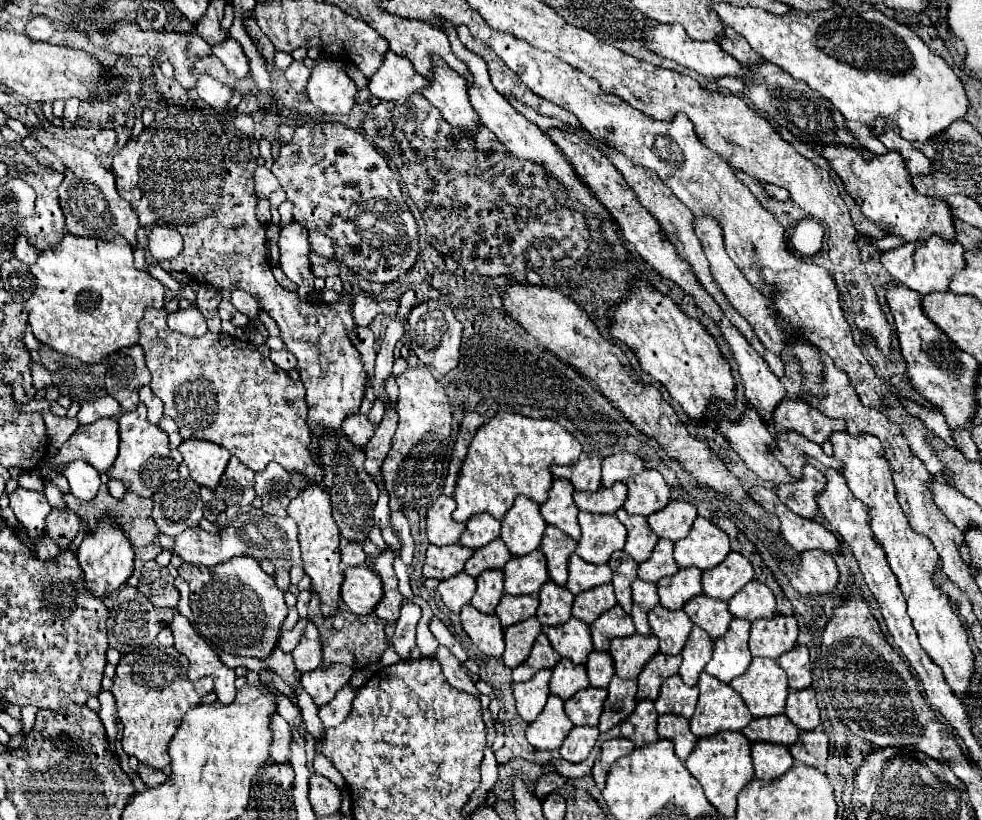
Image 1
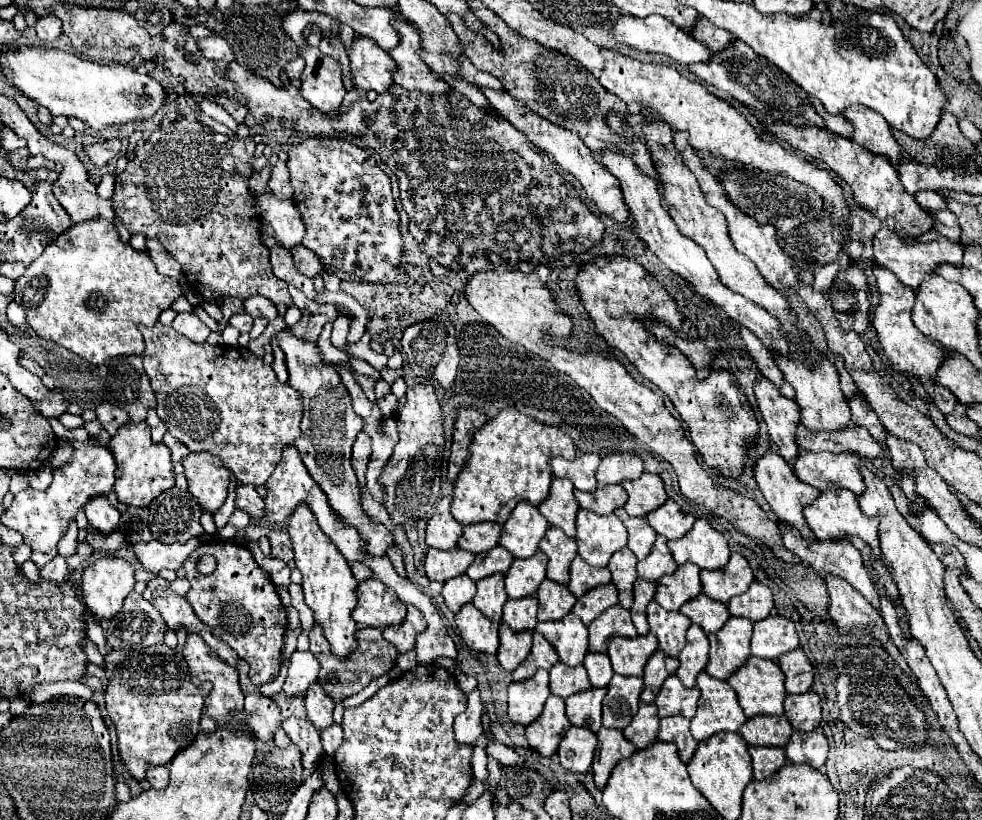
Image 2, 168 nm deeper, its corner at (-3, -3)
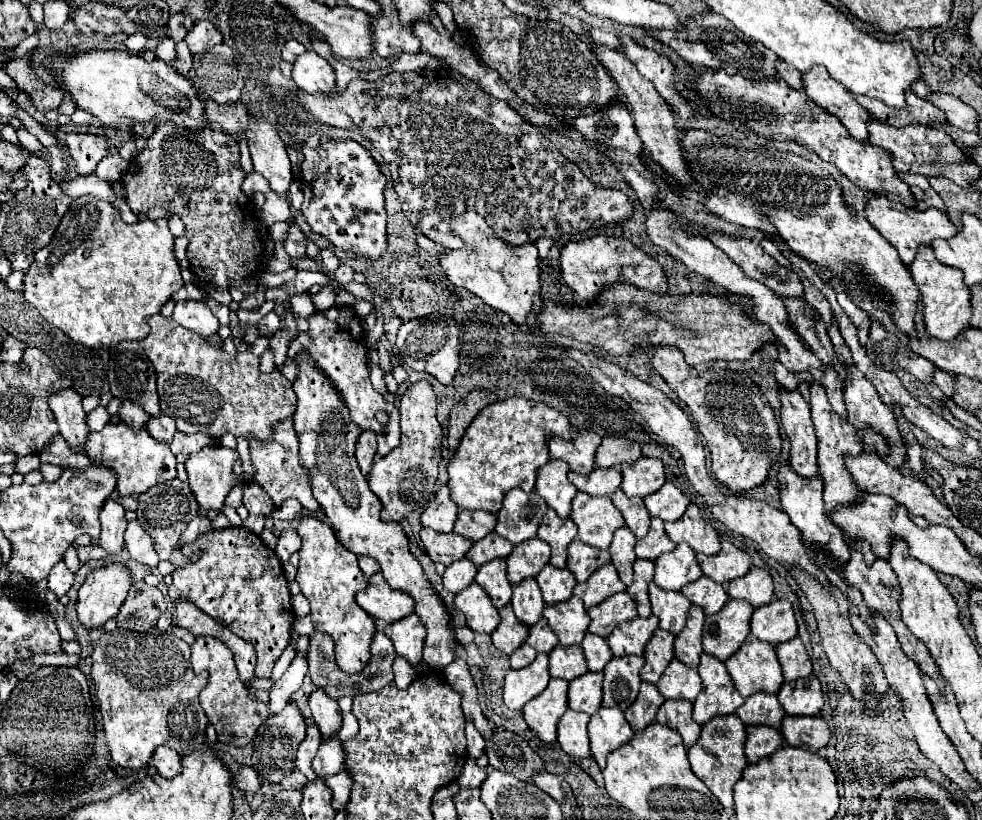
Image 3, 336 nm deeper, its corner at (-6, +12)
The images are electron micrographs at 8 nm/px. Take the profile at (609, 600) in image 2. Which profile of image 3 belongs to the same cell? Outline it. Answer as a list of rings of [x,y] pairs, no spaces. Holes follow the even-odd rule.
[[[606,564],[602,568],[598,568],[586,582],[576,584],[574,594],[584,600],[586,608],[596,606],[598,602],[606,600],[608,596],[626,590],[626,586],[622,584],[622,580],[618,578],[618,572],[614,568],[614,564]]]

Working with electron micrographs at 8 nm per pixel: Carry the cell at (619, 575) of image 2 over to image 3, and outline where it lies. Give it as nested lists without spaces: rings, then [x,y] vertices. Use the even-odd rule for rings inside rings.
[[[622,526],[614,532],[614,540],[612,540],[612,546],[610,546],[612,564],[616,566],[620,580],[626,586],[632,584],[632,564],[636,560],[634,544],[636,544],[636,536],[626,526]]]

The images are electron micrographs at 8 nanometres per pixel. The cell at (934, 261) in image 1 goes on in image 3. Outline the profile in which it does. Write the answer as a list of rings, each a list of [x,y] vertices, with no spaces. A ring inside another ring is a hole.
[[[876,196],[866,206],[866,220],[898,250],[900,260],[908,266],[914,262],[916,252],[922,244],[932,244],[938,238],[954,238],[958,228],[950,224],[948,216],[936,208],[928,208],[926,212],[918,212],[916,208],[908,208],[900,202],[890,202],[886,196]]]

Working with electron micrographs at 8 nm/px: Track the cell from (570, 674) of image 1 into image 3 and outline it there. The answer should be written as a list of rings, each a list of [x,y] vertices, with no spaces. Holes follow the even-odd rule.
[[[556,646],[550,652],[550,676],[562,680],[574,680],[588,672],[588,664],[582,646]]]

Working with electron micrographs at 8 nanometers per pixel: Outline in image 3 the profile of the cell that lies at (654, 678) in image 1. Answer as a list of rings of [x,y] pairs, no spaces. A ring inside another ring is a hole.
[[[658,628],[654,632],[654,636],[650,638],[650,642],[646,644],[646,650],[644,650],[644,668],[640,670],[640,678],[644,682],[650,682],[650,684],[656,684],[658,678],[662,676],[662,672],[666,670],[666,666],[670,664],[670,660],[674,658],[674,634]]]

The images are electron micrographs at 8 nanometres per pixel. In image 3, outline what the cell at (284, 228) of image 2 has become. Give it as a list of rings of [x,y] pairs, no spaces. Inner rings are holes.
[[[252,118],[248,122],[246,136],[250,144],[254,170],[268,180],[270,188],[276,194],[286,198],[292,182],[292,170],[290,170],[290,158],[286,154],[286,146],[280,140],[278,132],[268,122]]]

